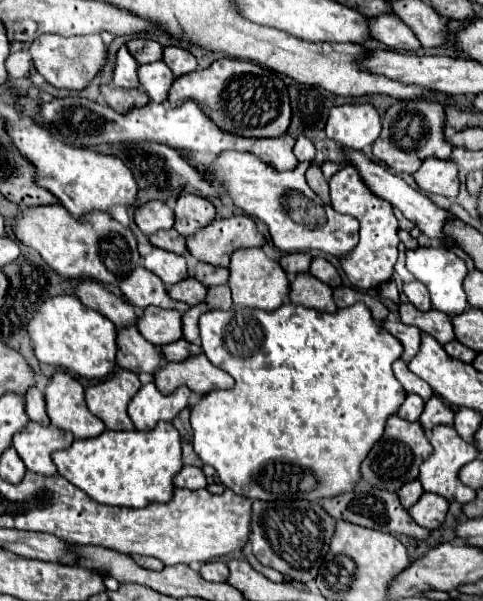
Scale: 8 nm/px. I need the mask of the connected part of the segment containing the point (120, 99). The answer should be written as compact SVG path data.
M102 86L102 96L120 114L126 114L130 108L142 108L142 106L150 104L150 98L142 88L118 90L116 86Z

